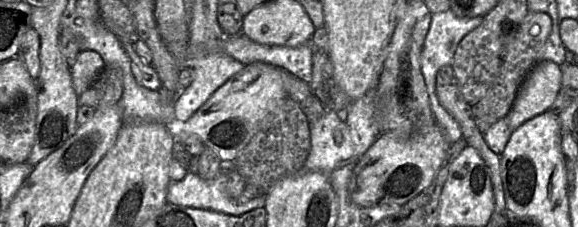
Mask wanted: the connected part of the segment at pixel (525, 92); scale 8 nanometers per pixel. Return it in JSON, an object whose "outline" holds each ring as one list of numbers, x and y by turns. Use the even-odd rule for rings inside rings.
{"outline":[[551,60,538,62,527,74,508,117,511,131,549,110,562,86,560,66]]}

